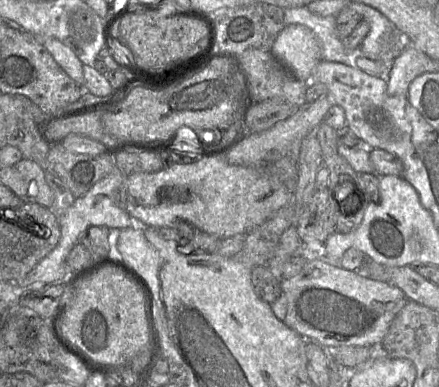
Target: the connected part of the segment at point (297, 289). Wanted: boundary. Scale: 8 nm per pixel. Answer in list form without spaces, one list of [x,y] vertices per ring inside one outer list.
[[[318,258],[308,259],[299,274],[282,280],[281,292],[287,300],[283,322],[305,340],[322,347],[369,347],[382,343],[392,321],[409,301],[390,282],[365,278]]]

